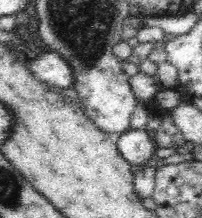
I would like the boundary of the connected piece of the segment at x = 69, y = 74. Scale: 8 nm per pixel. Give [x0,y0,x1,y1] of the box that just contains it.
[29,52,75,89]

